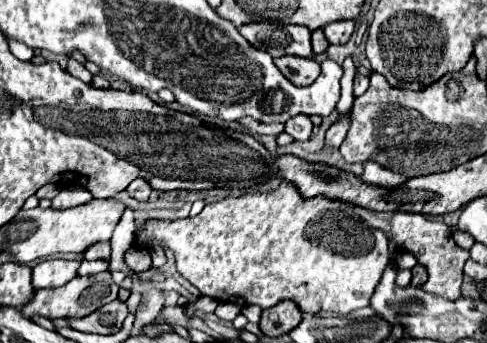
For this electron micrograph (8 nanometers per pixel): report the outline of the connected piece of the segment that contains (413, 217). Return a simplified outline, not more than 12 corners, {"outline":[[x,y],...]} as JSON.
{"outline":[[396,212],[392,240],[428,270],[424,292],[456,300],[468,250],[444,222]]}

